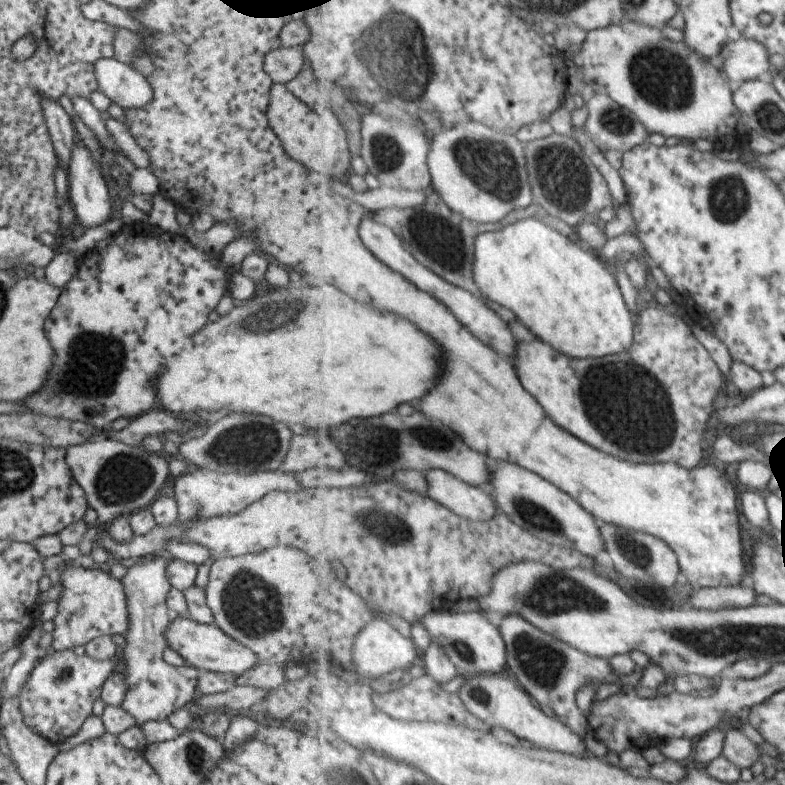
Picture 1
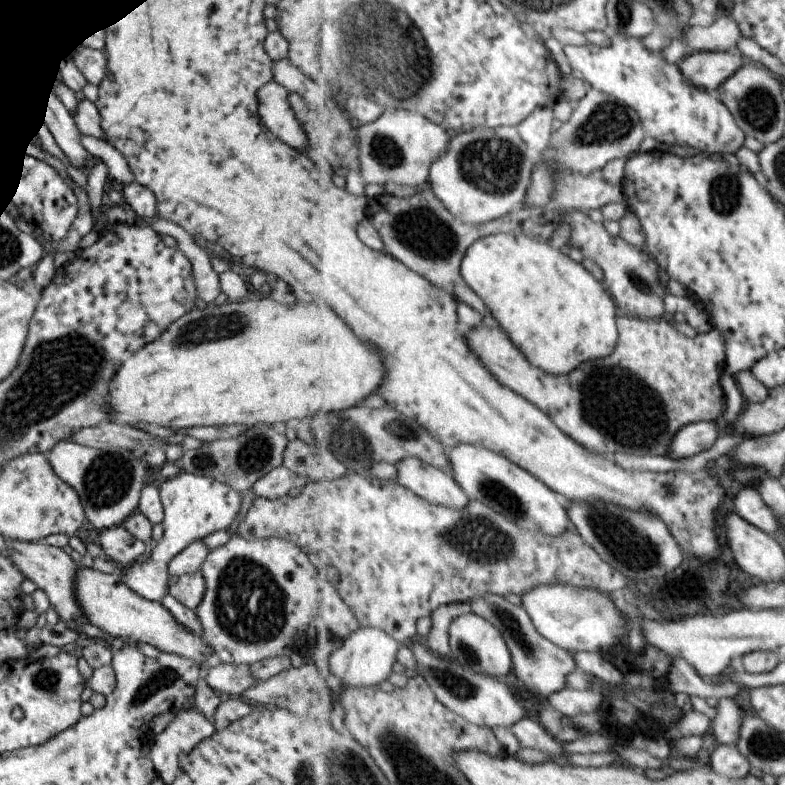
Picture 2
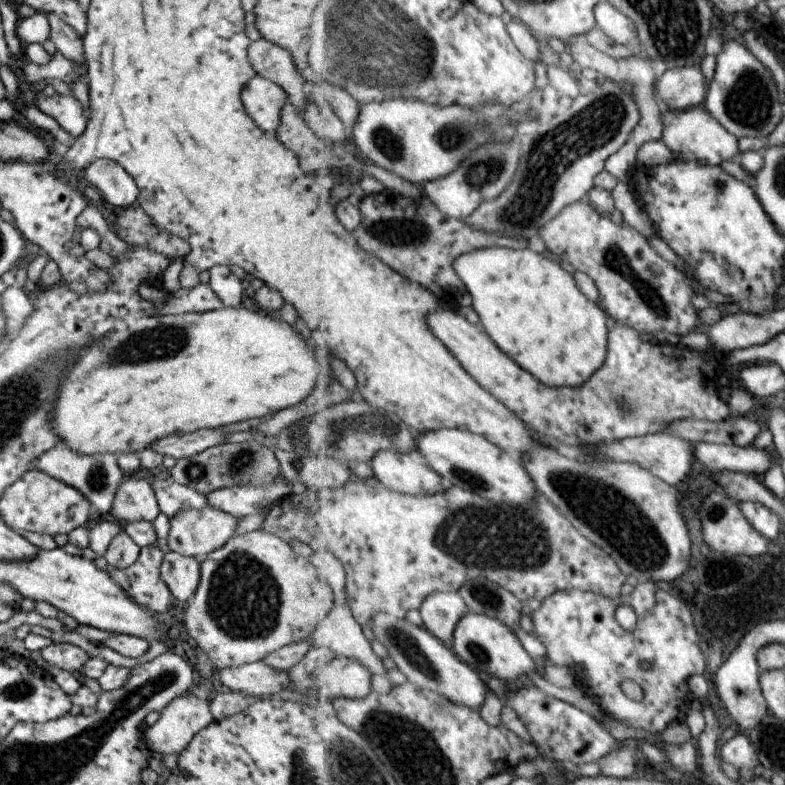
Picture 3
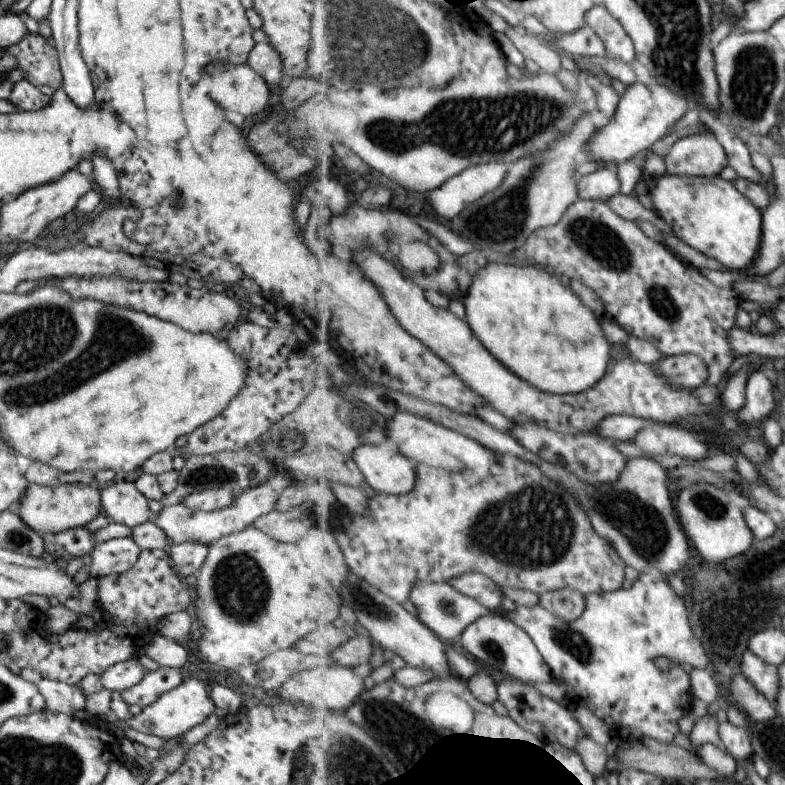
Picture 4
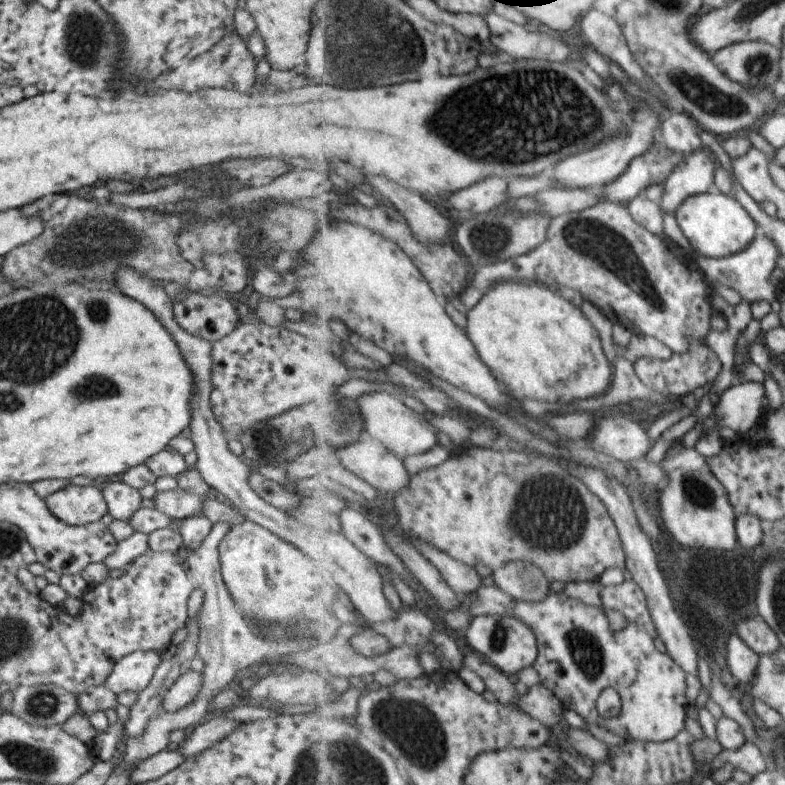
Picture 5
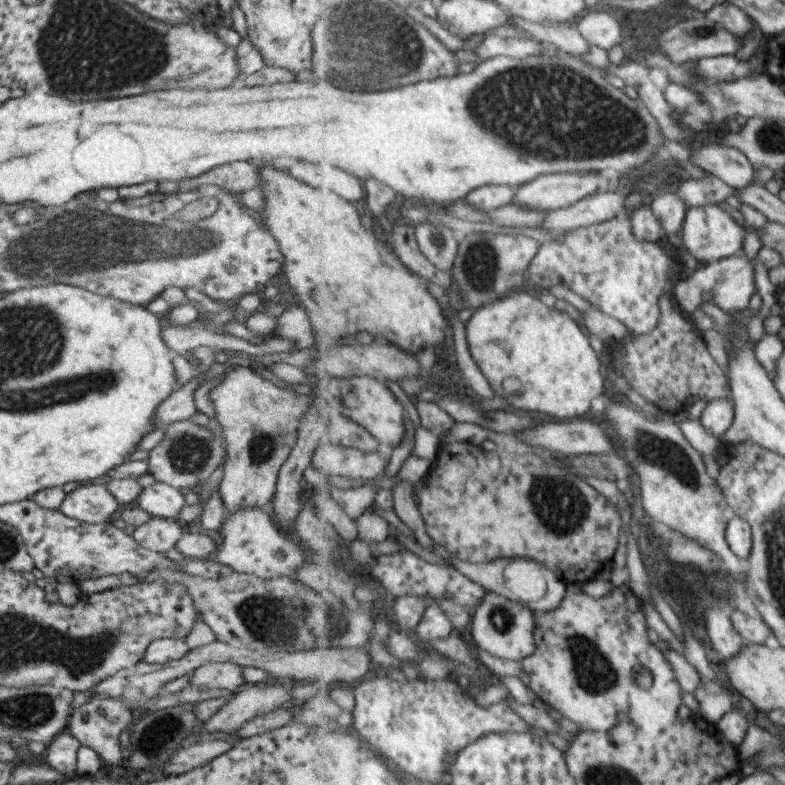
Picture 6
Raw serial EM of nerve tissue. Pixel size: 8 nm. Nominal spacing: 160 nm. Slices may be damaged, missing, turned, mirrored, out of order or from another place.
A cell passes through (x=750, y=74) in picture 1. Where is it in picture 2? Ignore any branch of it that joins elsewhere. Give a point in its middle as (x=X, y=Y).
(x=707, y=71)

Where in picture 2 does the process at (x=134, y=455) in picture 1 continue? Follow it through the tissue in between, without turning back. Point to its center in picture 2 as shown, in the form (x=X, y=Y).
(x=108, y=481)

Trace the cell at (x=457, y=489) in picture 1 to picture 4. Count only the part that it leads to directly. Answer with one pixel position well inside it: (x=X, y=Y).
(x=388, y=470)

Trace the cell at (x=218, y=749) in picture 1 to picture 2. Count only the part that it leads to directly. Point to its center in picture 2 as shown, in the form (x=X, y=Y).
(x=169, y=750)

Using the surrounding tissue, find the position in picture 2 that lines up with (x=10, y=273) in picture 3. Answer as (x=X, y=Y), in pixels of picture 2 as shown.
(x=10, y=273)

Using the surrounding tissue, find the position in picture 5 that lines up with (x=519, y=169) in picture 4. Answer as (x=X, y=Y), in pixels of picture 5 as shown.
(x=519, y=169)

